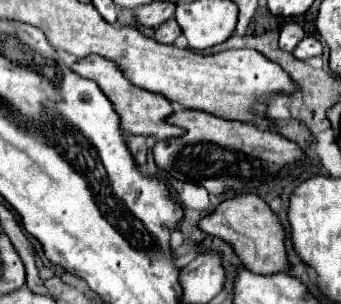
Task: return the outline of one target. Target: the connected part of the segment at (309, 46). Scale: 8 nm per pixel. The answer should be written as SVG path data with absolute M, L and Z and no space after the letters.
M307 35L303 39L303 43L299 43L299 47L295 47L293 55L301 61L307 59L307 57L313 57L313 55L321 55L321 43L313 35Z

